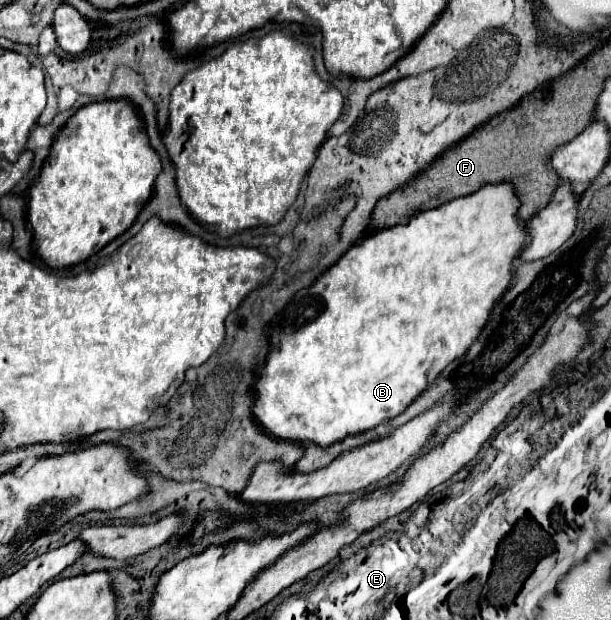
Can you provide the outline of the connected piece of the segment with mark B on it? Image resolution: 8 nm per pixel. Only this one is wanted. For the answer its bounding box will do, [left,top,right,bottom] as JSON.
[253,185,529,449]

